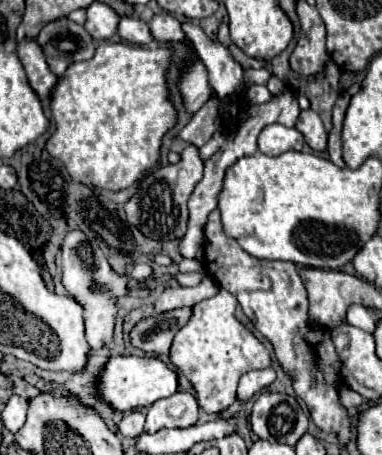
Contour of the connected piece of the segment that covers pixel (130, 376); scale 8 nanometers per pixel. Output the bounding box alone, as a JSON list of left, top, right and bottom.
[100,356,178,410]

